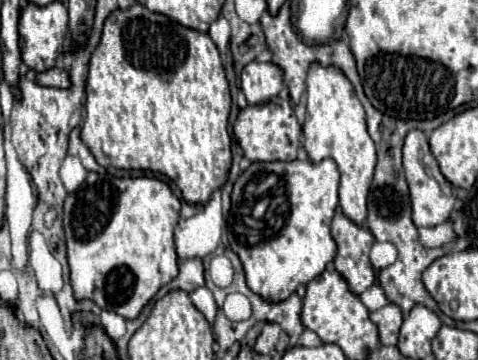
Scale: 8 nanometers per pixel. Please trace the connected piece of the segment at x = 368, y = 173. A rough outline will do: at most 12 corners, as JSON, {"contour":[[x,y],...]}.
{"contour":[[314,61],[304,147],[340,167],[340,209],[366,223],[376,145],[354,85]]}

